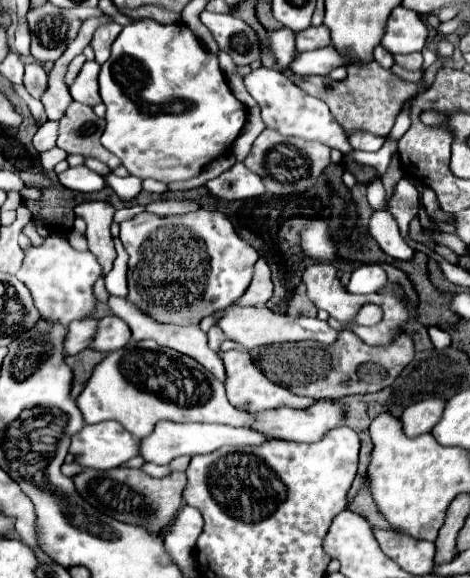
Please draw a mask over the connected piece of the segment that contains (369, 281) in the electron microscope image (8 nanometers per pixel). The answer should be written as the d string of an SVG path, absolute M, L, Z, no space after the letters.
M363 265L353 271L347 285L349 293L377 293L385 285L385 271L379 265Z

